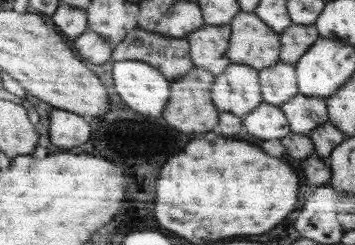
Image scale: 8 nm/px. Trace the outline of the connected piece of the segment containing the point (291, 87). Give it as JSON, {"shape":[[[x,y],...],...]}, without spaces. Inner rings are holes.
{"shape":[[[281,62],[259,72],[258,76],[266,104],[281,107],[299,93],[296,65]]]}

